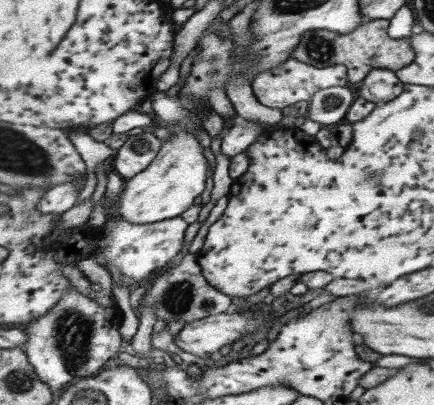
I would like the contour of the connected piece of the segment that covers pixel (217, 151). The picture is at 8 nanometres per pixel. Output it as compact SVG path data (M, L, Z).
M219 137L210 139L210 147L212 154L215 157L215 168L212 173L212 198L208 204L202 204L200 210L200 218L197 221L203 222L212 209L216 200L222 196L229 196L230 190L233 187L234 180L229 176L230 158L221 152L221 142Z

